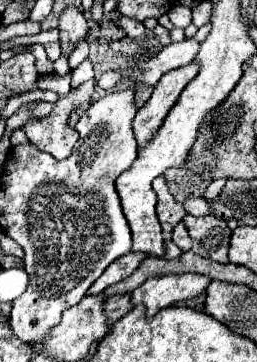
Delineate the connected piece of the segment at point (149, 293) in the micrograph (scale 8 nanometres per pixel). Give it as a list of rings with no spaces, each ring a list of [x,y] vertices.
[[[197,273],[153,277],[131,293],[131,303],[145,305],[147,319],[153,319],[161,309],[171,307],[177,301],[201,295],[207,289],[209,281],[211,281],[209,277]]]

